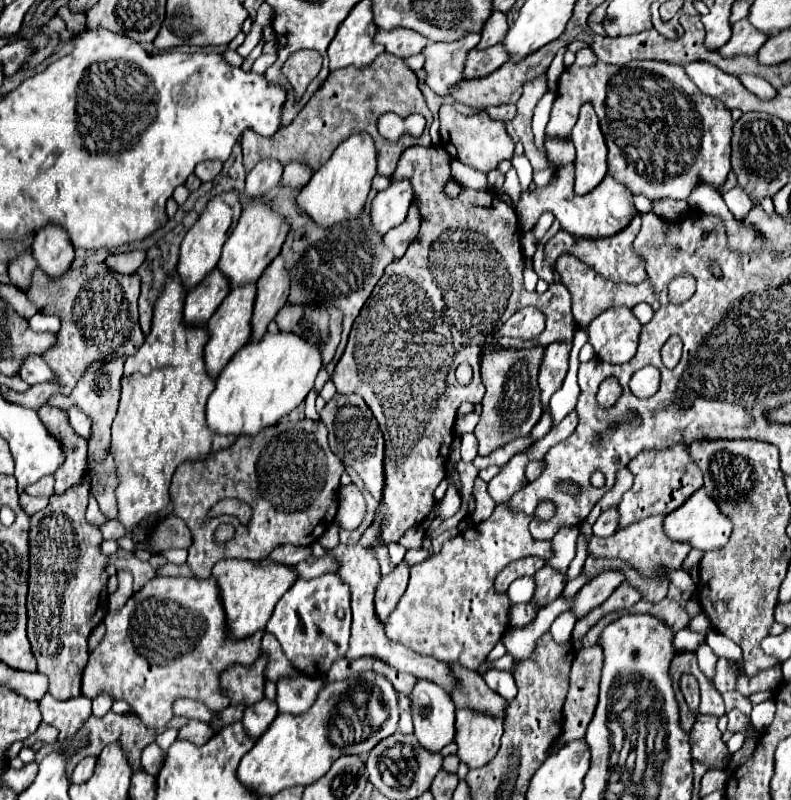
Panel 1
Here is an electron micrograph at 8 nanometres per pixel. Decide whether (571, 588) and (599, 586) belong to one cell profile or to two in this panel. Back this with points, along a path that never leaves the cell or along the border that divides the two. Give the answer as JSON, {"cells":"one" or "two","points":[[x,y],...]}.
{"cells":"two","points":[[575,596],[576,593],[578,593],[578,591],[580,591],[580,589],[582,589],[584,585],[588,584],[592,579]]}

